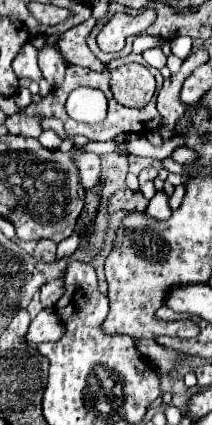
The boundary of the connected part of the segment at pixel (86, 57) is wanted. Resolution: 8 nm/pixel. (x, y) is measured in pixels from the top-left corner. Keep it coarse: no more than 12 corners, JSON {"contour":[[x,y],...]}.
{"contour":[[95,19],[71,27],[61,39],[67,65],[105,71],[105,65],[89,51],[87,35]]}

